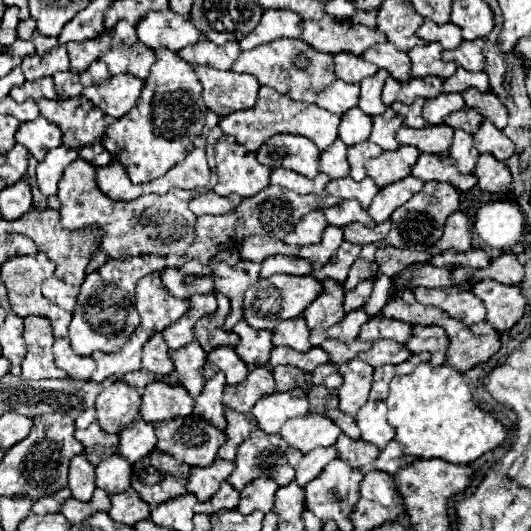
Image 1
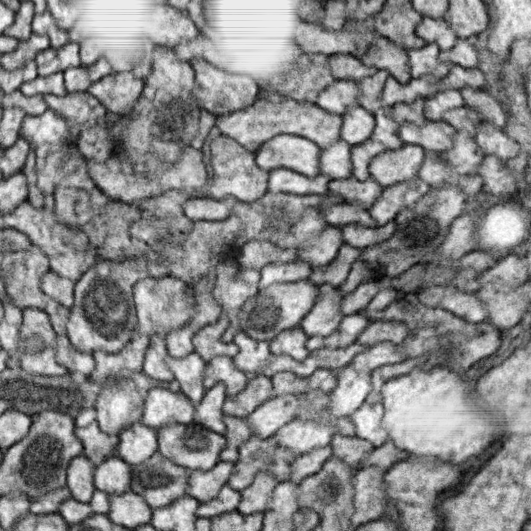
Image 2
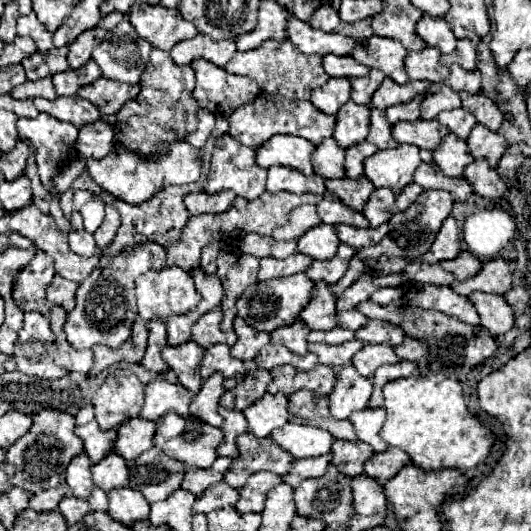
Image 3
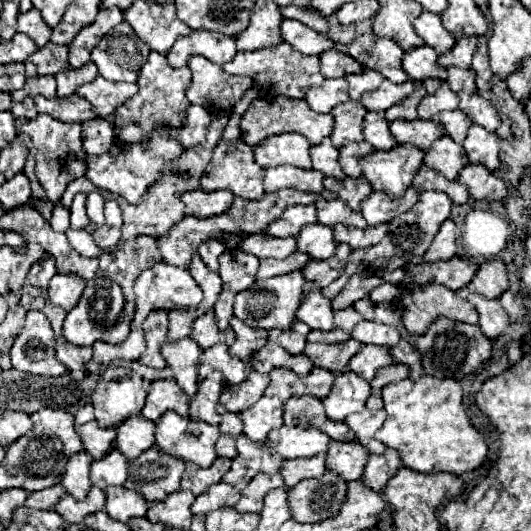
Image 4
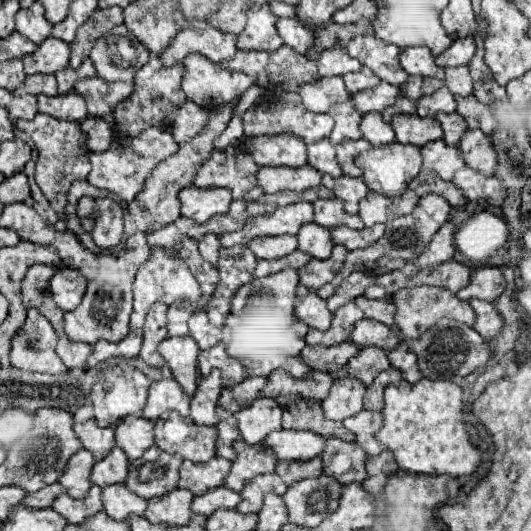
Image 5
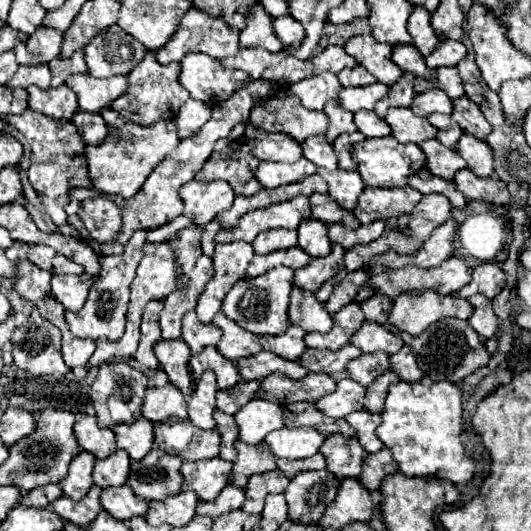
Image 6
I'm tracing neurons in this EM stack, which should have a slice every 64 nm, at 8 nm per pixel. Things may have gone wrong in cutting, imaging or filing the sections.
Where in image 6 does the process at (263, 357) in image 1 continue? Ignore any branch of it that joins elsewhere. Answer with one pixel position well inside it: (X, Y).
(237, 344)

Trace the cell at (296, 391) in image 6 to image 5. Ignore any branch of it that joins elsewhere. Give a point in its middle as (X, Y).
(283, 389)

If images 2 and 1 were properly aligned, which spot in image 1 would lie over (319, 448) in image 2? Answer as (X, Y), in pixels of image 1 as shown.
(321, 451)

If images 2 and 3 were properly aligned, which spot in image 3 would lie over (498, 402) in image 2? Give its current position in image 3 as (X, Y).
(501, 405)

